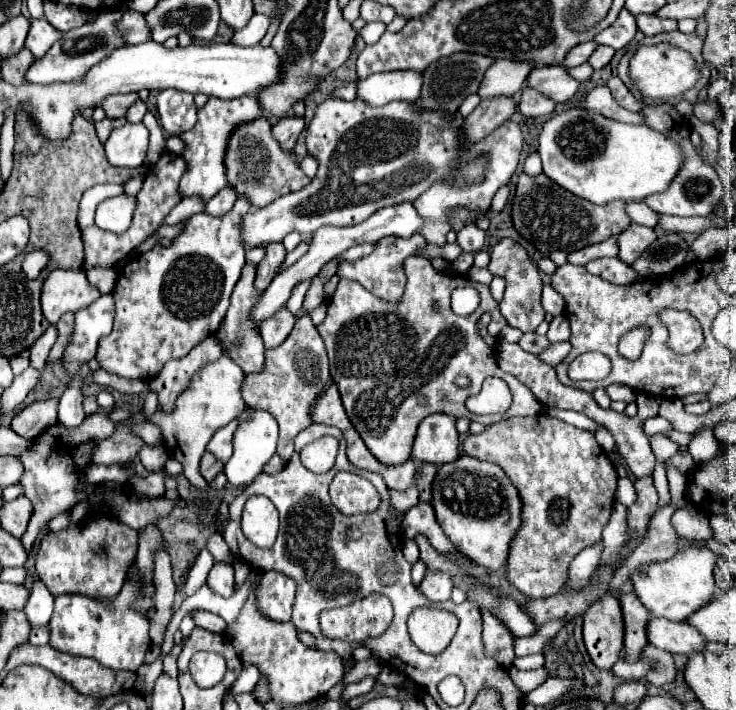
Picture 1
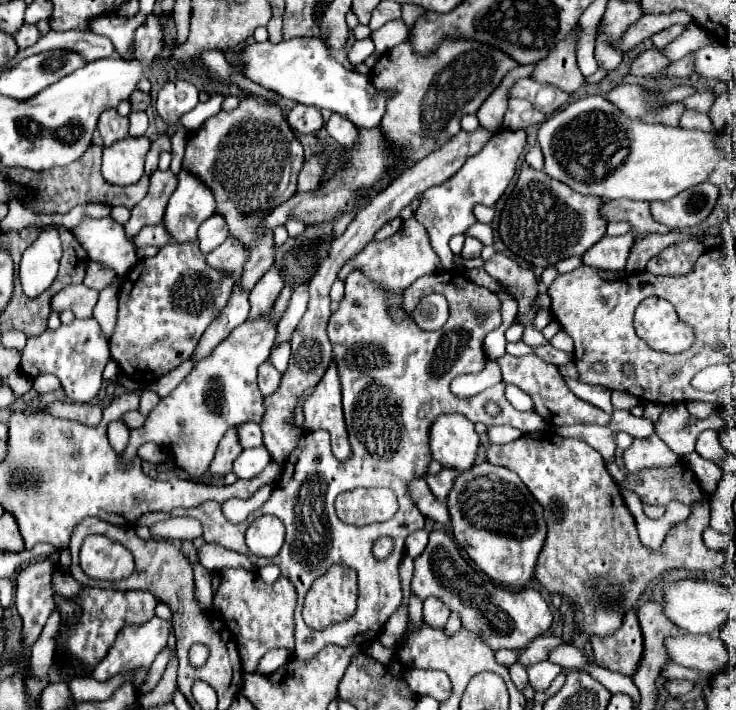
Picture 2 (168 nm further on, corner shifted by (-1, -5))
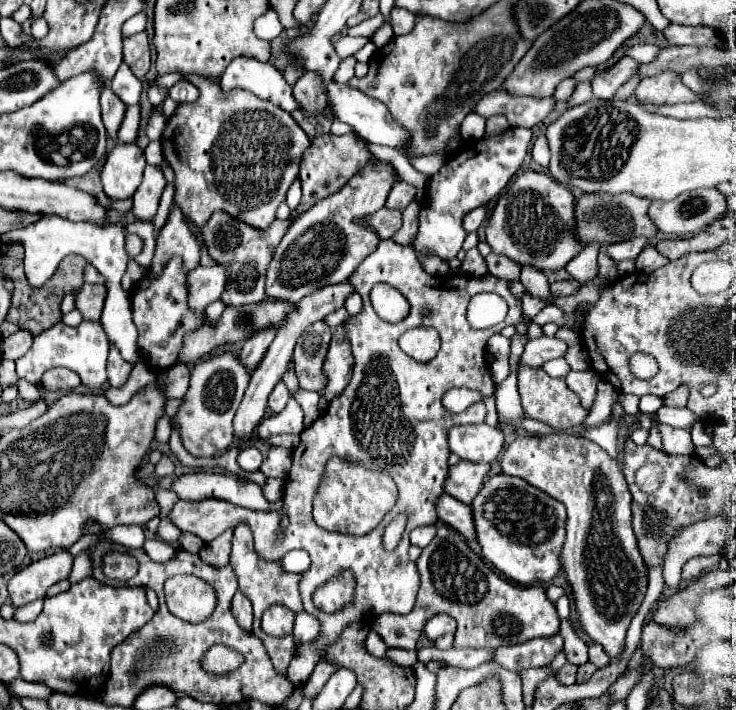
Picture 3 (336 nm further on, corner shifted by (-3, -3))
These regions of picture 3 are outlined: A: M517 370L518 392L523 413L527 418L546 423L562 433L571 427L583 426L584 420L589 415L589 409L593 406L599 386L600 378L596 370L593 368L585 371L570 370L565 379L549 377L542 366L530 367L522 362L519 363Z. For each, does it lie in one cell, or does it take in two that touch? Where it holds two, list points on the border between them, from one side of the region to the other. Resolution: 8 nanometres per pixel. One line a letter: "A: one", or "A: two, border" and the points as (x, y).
A: two, border (565, 379), (564, 382), (576, 395), (580, 403), (588, 410)

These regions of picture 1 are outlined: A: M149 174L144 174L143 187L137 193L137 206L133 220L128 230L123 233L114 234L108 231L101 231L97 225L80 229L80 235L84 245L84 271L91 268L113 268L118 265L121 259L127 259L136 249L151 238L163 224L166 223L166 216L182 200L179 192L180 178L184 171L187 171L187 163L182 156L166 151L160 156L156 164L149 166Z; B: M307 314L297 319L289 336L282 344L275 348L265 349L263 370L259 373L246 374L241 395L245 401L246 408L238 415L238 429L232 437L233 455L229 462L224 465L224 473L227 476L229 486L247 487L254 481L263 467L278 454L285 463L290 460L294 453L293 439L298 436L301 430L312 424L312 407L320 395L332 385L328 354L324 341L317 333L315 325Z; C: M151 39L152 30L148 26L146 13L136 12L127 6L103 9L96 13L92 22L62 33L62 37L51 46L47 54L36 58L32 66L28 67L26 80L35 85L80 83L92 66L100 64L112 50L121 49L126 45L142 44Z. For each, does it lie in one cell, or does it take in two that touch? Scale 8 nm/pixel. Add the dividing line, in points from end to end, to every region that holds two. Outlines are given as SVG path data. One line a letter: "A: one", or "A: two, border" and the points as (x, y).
A: one
B: two, border (246, 405), (269, 410), (274, 415), (278, 427), (276, 453)
C: two, border (128, 9), (117, 23), (119, 33), (126, 44)

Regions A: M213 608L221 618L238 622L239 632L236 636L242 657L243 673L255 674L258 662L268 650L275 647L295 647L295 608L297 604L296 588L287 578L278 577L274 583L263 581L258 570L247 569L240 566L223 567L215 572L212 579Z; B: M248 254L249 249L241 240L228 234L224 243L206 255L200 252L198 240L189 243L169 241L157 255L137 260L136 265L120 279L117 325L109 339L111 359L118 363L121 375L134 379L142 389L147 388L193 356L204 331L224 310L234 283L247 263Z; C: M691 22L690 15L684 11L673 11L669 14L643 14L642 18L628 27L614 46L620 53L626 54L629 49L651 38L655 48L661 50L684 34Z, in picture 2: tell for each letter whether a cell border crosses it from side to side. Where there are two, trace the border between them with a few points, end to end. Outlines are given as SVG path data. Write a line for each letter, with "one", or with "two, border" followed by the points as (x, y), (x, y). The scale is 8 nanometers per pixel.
A: one
B: two, border (205, 255), (204, 260), (207, 264), (221, 272), (232, 272), (237, 277)
C: two, border (686, 26), (680, 22), (671, 24), (656, 32), (651, 38)

